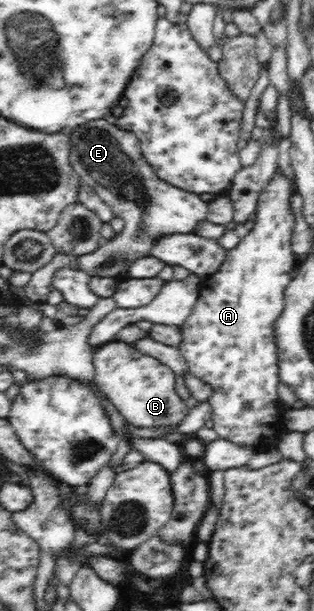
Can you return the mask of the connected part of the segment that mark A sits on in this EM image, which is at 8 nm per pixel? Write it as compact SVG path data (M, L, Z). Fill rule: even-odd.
M277 169L271 181L261 189L254 227L239 244L230 251L219 271L210 274L202 281L198 306L192 309L190 317L180 328L182 340L177 346L187 362L189 372L213 387L213 395L208 399L212 408L211 419L217 438L235 442L235 445L252 447L256 451L270 451L271 441L283 434L285 417L283 404L276 391L279 387L279 358L275 342L274 326L285 309L285 288L292 281L289 273L295 267L295 255L292 248L294 233L294 213L290 206L291 196L296 187L293 180L285 178Z

